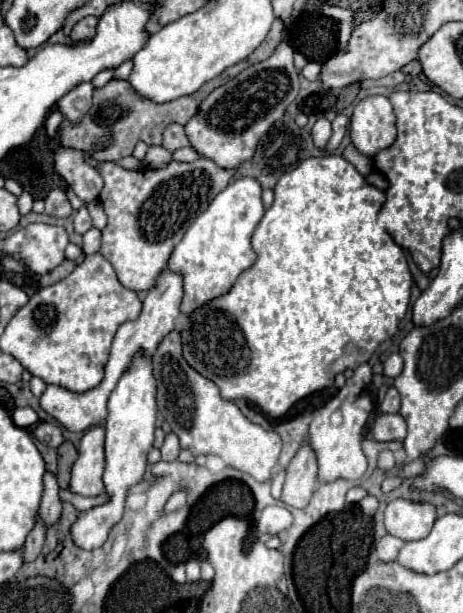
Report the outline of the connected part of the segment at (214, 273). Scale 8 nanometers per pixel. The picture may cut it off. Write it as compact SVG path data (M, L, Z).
M256 178L232 180L188 228L180 244L174 248L168 268L184 276L184 300L182 312L190 314L204 302L226 294L236 282L238 274L250 268L256 260L256 252L250 246L250 238L260 218L264 216L262 186Z

